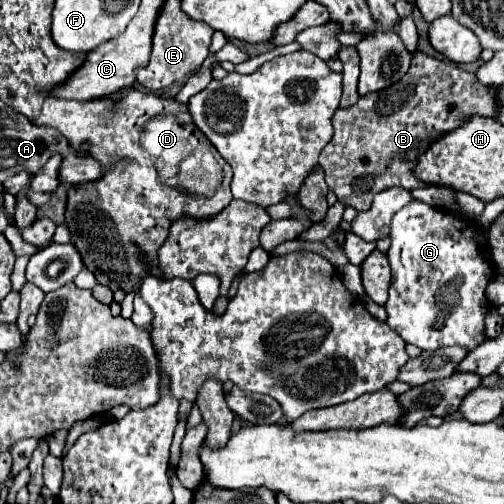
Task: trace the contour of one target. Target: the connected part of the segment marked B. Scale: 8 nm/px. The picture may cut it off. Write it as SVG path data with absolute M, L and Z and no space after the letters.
M415 53L407 75L391 89L369 93L359 97L355 105L337 109L333 115L333 137L319 155L319 165L325 173L319 165L309 173L309 181L301 185L299 201L303 207L315 211L313 221L321 221L329 207L325 199L329 189L345 207L365 211L379 191L391 187L425 187L425 183L417 181L413 175L417 157L443 133L459 127L471 115L493 117L495 109L493 95L473 73L441 59Z

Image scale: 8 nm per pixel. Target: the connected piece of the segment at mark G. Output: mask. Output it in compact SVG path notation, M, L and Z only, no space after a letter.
M417 199L393 215L389 227L391 247L387 251L393 279L385 309L387 325L397 331L405 343L417 345L419 349L439 349L447 345L475 349L487 339L485 317L493 305L487 299L485 289L495 277L495 265L485 257L487 247L477 241L477 233L479 223L473 219L457 217L449 209L439 209Z

